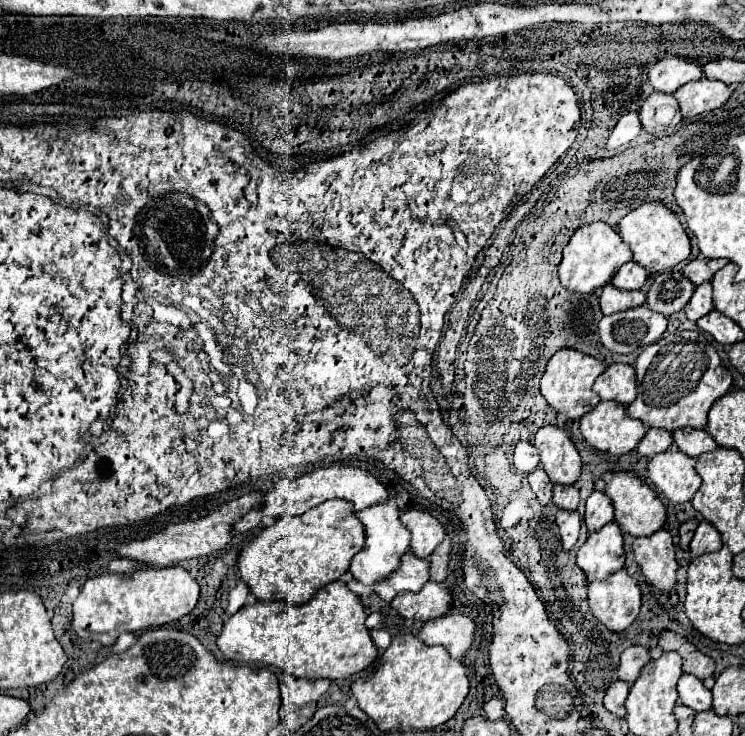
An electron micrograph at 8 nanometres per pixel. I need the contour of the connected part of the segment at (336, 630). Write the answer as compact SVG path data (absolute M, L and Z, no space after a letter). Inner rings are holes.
M340 580L326 584L320 588L312 602L308 604L288 604L288 602L256 602L252 606L242 606L222 628L216 644L220 652L234 660L234 662L262 662L262 664L272 664L278 666L286 672L290 672L296 678L322 678L322 670L326 672L324 676L328 680L346 680L362 670L366 670L378 656L378 650L370 638L368 628L364 626L366 614L364 608L354 592L348 590L348 586ZM302 668L312 670L308 676L302 676Z

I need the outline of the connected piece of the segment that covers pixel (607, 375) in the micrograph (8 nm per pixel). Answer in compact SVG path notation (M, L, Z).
M610 364L594 382L594 392L602 400L630 404L636 398L636 372L628 364Z

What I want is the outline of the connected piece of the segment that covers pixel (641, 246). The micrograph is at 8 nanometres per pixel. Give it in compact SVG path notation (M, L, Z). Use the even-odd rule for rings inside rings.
M646 202L632 210L630 214L626 214L618 224L618 232L634 252L632 260L638 262L648 272L672 270L676 264L684 262L690 256L690 240L684 228L680 226L676 214L660 202Z

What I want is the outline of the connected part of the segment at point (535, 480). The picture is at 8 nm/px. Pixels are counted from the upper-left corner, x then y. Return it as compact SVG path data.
M536 468L528 474L528 482L532 482L532 490L538 496L538 502L544 506L552 498L552 484L550 478L546 478L546 472L542 468Z

